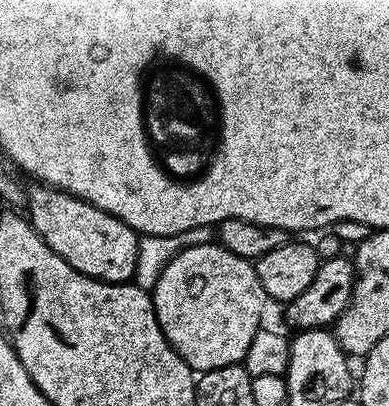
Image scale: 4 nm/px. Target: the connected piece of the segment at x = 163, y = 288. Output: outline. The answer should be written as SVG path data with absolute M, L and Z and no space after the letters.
M209 243L206 245L195 245L194 247L186 247L186 251L182 251L178 255L174 255L174 259L170 259L170 263L166 263L166 267L162 271L162 275L158 275L156 286L150 291L152 294L152 302L154 303L154 311L158 323L162 327L162 331L166 335L166 339L174 347L176 354L187 363L197 374L214 371L220 367L230 367L231 365L241 364L246 355L246 351L250 351L250 339L254 339L254 335L262 328L260 321L264 317L264 305L266 306L266 298L262 283L258 283L258 275L253 262L242 259L238 255L234 255L230 251L226 251L218 243Z

